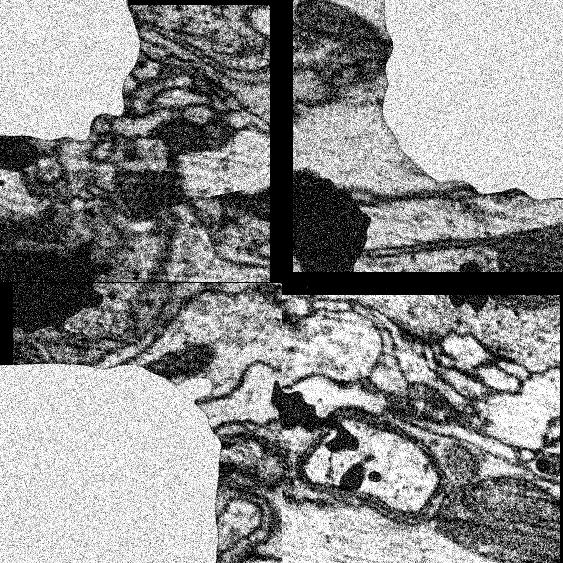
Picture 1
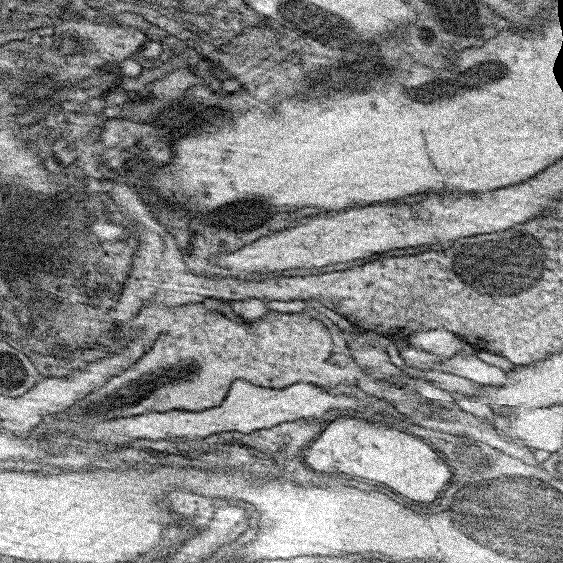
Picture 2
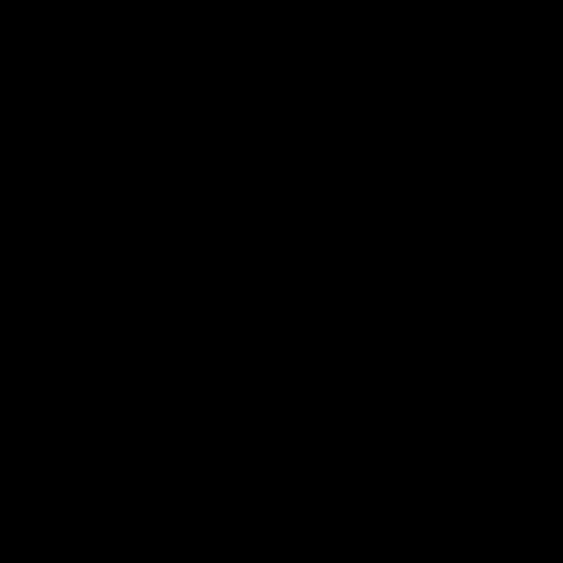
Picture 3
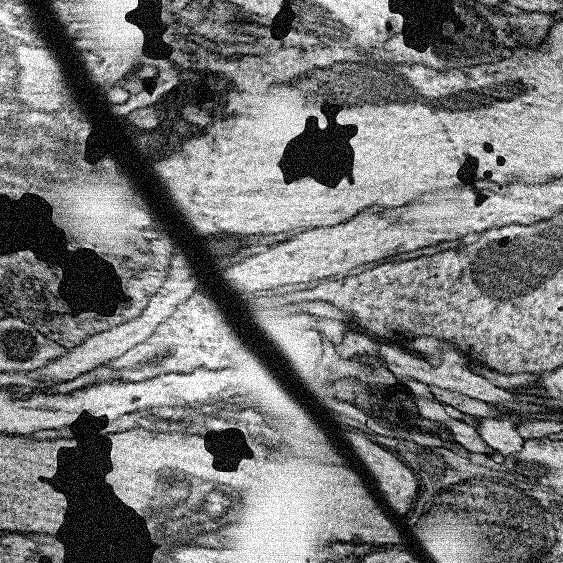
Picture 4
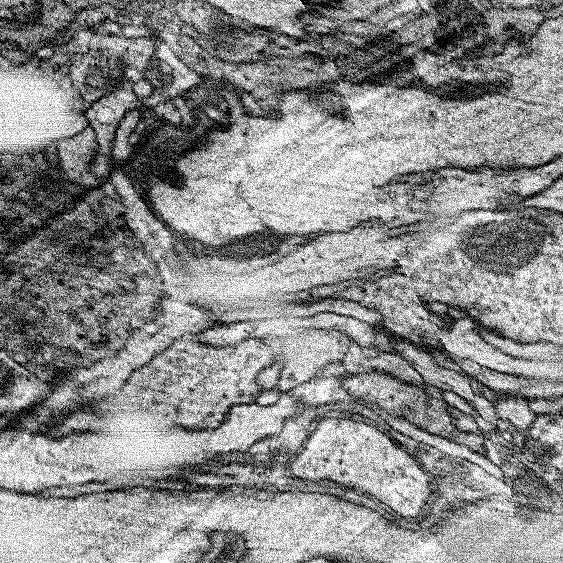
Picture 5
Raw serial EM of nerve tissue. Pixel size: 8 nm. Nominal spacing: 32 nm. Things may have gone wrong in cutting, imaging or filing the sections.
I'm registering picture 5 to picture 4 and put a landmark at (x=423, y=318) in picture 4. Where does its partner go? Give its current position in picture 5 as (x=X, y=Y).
(x=427, y=285)

